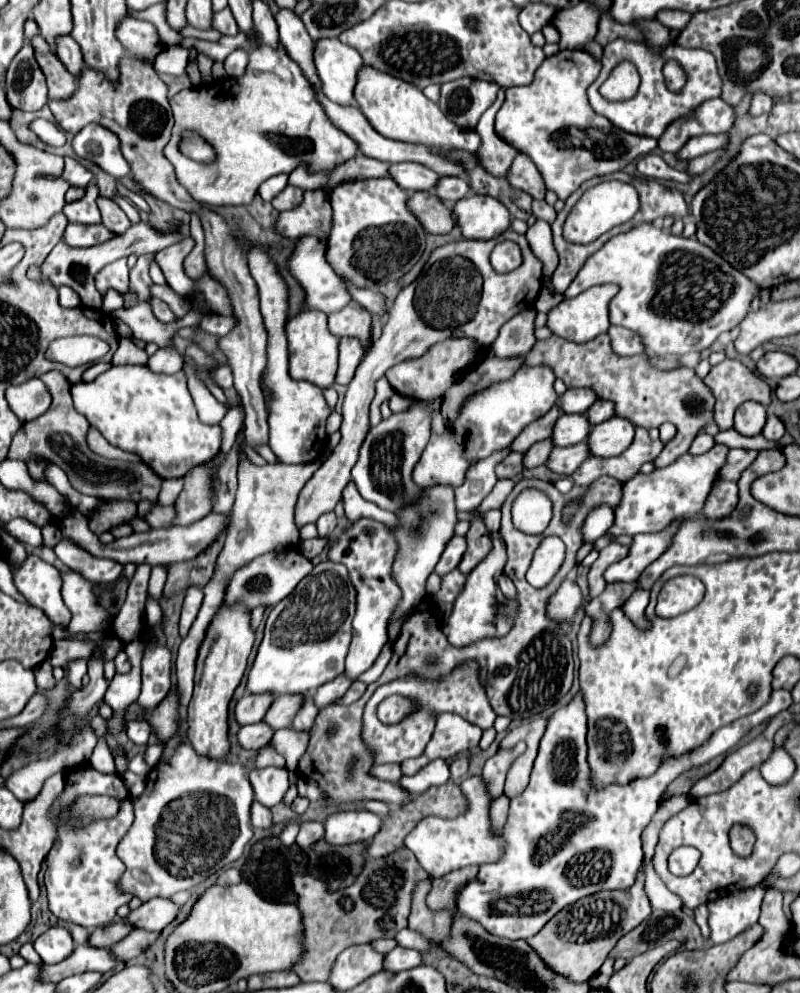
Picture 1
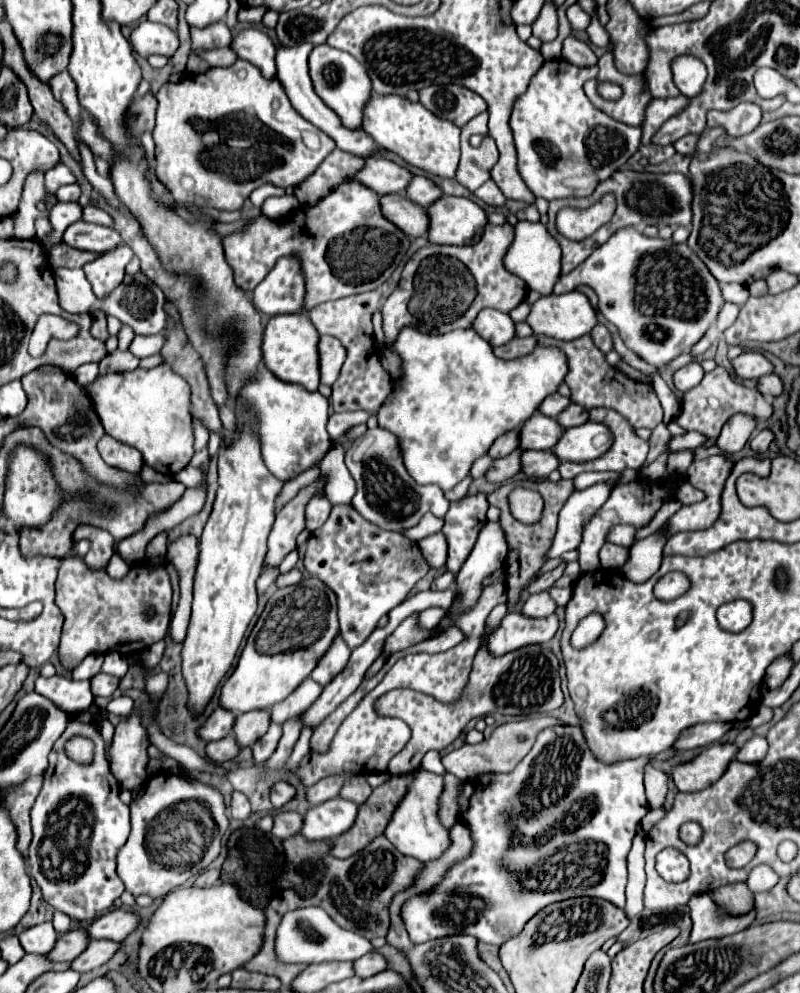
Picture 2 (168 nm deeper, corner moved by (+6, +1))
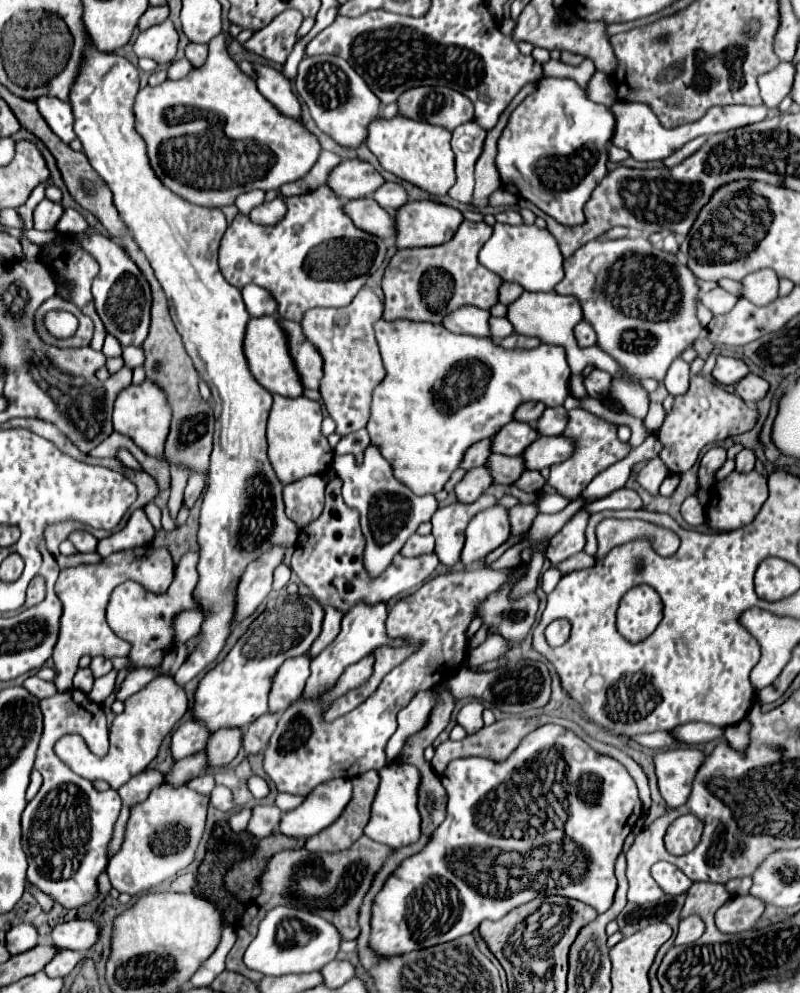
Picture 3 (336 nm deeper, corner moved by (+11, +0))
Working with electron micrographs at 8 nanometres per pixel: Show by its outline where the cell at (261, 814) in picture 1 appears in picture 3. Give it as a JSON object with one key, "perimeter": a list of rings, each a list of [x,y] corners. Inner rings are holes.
{"perimeter":[[[217,785],[217,787],[211,791],[209,801],[211,801],[211,805],[213,805],[215,809],[219,809],[219,811],[231,811],[231,809],[235,807],[235,805],[233,805],[233,793],[231,793],[227,787],[223,787],[223,785]]]}

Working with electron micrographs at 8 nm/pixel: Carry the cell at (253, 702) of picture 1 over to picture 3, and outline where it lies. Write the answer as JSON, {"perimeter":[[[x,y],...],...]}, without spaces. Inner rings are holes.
{"perimeter":[[[185,721],[183,725],[179,725],[179,729],[173,733],[171,737],[171,757],[173,761],[179,761],[183,757],[191,757],[199,751],[205,749],[209,739],[209,731],[205,729],[205,725],[197,723],[197,721]]]}

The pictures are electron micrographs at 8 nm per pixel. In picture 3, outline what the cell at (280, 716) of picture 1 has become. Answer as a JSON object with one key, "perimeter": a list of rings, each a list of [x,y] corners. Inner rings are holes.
{"perimeter":[[[221,729],[213,733],[205,745],[207,767],[225,767],[241,747],[241,729]]]}

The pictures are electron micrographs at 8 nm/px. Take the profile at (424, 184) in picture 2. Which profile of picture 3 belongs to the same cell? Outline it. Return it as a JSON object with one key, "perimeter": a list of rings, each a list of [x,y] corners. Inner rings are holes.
{"perimeter":[[[383,183],[381,189],[377,189],[377,191],[373,193],[373,199],[375,199],[385,211],[391,213],[391,211],[395,211],[395,209],[399,209],[401,205],[407,203],[407,193],[405,193],[403,187],[397,185],[397,183]]]}

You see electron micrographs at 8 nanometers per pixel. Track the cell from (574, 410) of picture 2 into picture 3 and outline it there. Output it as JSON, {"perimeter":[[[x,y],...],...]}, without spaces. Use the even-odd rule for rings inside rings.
{"perimeter":[[[557,407],[557,409],[545,409],[545,413],[537,419],[535,429],[539,435],[553,437],[563,433],[565,425],[567,425],[567,411],[565,407]]]}

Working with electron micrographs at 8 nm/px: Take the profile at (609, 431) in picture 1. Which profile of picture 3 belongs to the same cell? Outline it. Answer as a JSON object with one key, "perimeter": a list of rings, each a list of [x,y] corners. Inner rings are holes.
{"perimeter":[[[539,437],[525,449],[521,457],[525,457],[525,469],[541,471],[543,467],[551,467],[553,463],[565,461],[573,453],[573,443],[565,437]]]}

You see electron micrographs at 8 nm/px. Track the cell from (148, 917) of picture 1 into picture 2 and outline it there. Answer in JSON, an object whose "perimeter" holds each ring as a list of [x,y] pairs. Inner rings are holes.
{"perimeter":[[[112,910],[104,916],[96,918],[86,932],[94,940],[118,940],[122,942],[126,936],[130,936],[140,924],[140,916],[136,912],[128,910]]]}

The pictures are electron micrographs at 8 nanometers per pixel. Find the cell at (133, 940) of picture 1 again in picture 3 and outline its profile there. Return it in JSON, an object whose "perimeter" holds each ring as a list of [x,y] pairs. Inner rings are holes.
{"perimeter":[[[57,951],[57,957],[53,957],[53,961],[49,961],[49,965],[45,965],[43,971],[49,977],[65,977],[81,961],[83,961],[83,955],[77,951]]]}

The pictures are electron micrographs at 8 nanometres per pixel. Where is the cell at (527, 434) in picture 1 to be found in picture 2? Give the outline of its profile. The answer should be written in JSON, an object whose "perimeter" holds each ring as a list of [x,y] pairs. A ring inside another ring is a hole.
{"perimeter":[[[516,428],[514,432],[506,432],[506,436],[500,436],[488,450],[488,456],[492,458],[502,458],[508,456],[512,450],[518,448],[518,432],[520,428]]]}

